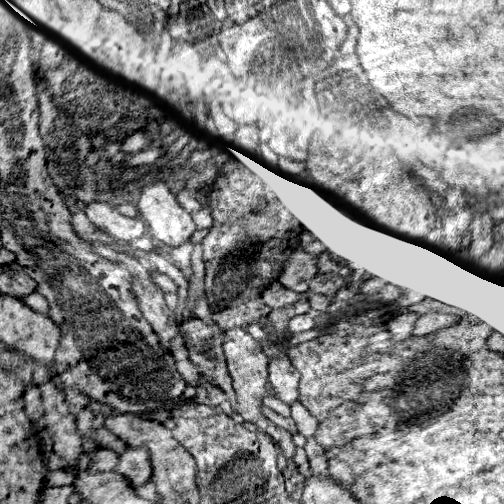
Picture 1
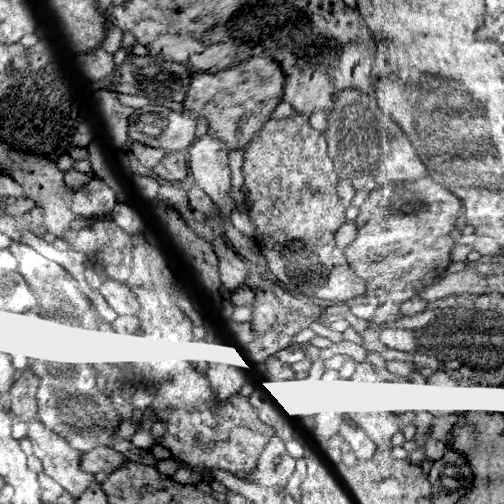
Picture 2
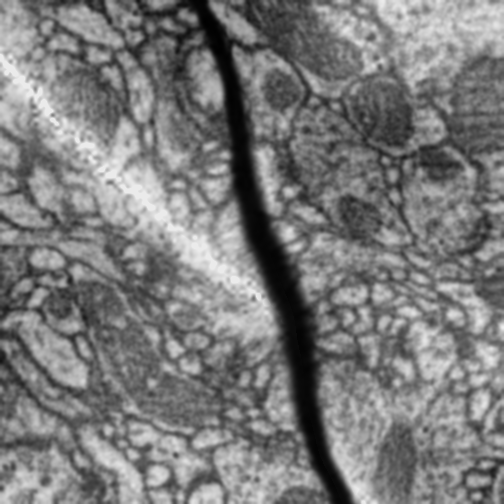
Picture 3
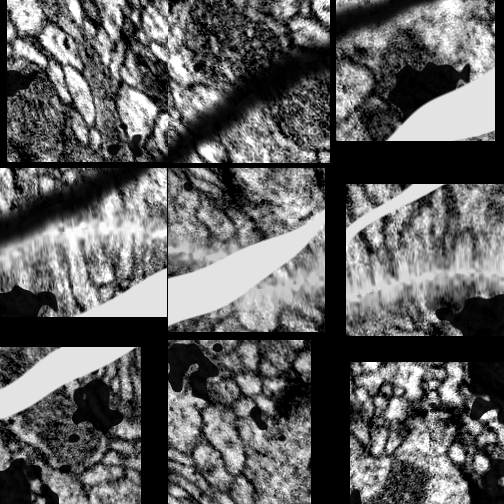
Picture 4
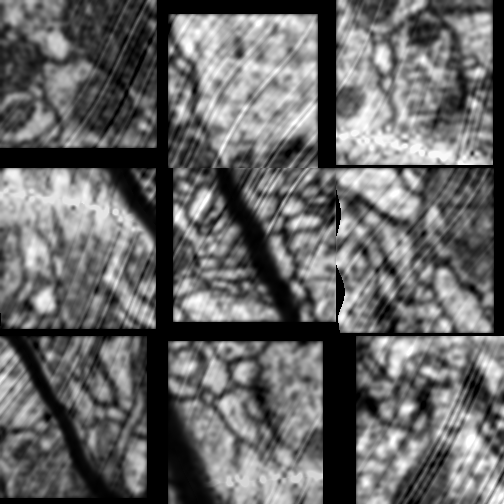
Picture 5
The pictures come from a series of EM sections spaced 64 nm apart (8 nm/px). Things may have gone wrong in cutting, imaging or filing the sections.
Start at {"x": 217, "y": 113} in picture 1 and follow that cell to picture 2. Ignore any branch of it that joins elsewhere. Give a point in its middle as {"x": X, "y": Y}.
{"x": 150, "y": 157}

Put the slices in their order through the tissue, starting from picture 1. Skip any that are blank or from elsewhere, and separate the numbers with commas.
1, 4, 5, 3, 2

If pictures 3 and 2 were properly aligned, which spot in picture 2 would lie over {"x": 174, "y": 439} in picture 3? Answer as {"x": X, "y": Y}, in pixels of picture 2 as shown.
{"x": 70, "y": 458}

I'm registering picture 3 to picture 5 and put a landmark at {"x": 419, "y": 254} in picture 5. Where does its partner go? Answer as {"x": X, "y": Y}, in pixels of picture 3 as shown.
{"x": 108, "y": 423}

